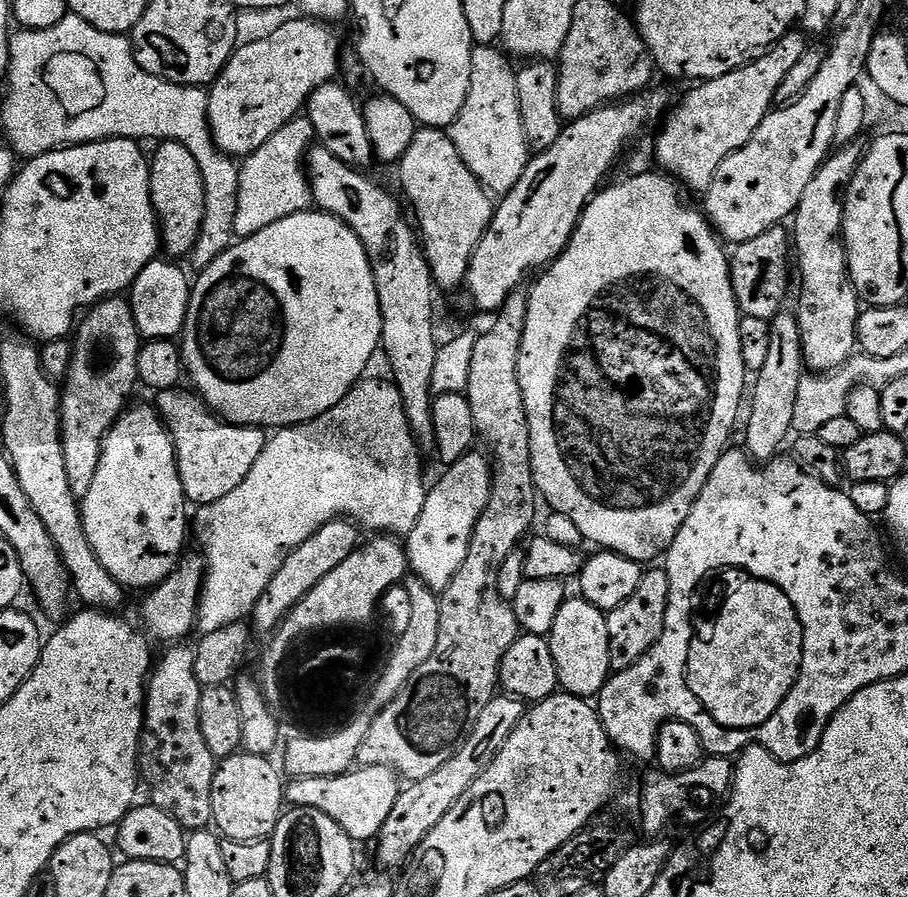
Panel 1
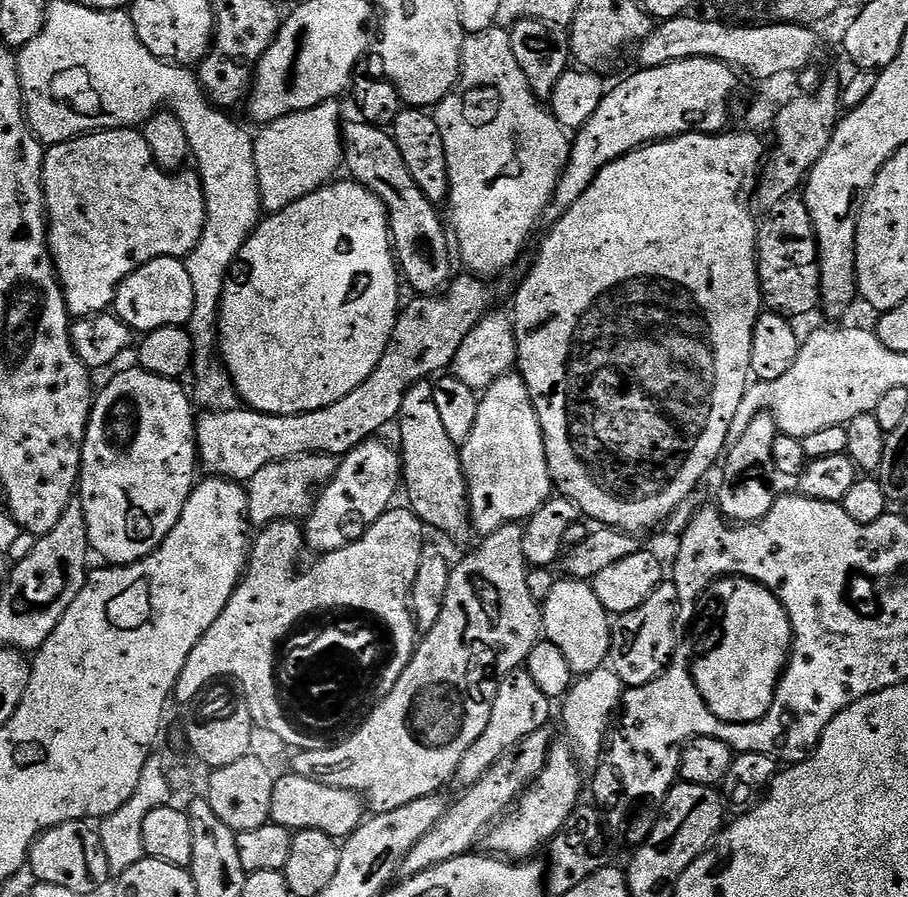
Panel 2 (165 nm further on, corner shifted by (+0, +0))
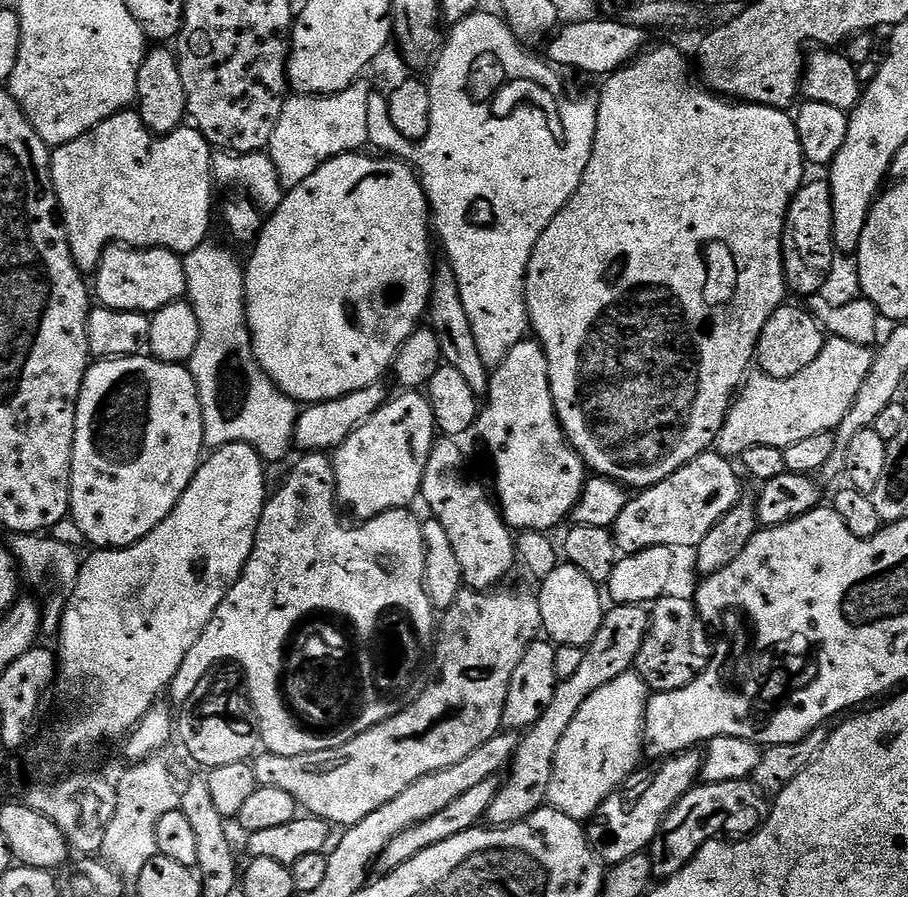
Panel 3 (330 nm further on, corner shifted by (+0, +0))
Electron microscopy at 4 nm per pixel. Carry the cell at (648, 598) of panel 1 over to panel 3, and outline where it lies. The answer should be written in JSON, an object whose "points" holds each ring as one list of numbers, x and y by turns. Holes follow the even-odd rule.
{"points":[[665,594,651,605,648,633,634,665,642,682,653,693,682,690,682,686,694,682,694,678,706,670,714,652,710,640,708,644,704,637,705,629,700,623,700,615,696,613,695,603,689,597,687,600,684,596,672,595]]}

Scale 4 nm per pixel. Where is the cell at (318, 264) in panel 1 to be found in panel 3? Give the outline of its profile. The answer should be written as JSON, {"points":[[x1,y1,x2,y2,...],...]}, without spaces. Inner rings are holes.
{"points":[[361,150,359,152,347,152,338,158,334,158,330,162,326,162,318,170,314,170,314,174,310,174,310,178,306,178,306,182,302,182,298,186,287,189,284,193,283,202,276,208,275,212,271,213,263,221,260,235,256,237,254,243,251,245,252,257,246,260,246,267,244,269,244,285,246,286,246,314,248,315,248,329,252,335,252,349,258,358,258,362,262,366,262,370,270,379,275,382,286,395,295,400,297,405,307,406,309,404,324,404,328,400,337,400,346,394,354,394,363,388,371,388,379,385,380,379,384,375,389,375,390,369,395,365,396,356,400,352,400,347,410,339,412,333,417,328,421,327,422,321,425,319,428,303,432,297,432,273,434,271,434,259,432,260,432,240,434,244,434,236,430,231,430,209,428,207,428,199,424,193,423,186,420,185,420,178,412,170,412,165,405,164,403,160,389,158,384,154,372,154,376,156,367,156,367,151]]}

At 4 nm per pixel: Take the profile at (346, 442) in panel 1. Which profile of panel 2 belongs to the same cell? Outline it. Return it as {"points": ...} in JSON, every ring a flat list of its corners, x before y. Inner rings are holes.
{"points":[[309,454,295,456,289,460,279,460,270,466,262,466,262,470,258,470,258,474,254,474,254,478,246,484,249,521,253,525,263,526,271,524,274,520,303,517,314,493,327,484,336,473,337,463,335,456]]}

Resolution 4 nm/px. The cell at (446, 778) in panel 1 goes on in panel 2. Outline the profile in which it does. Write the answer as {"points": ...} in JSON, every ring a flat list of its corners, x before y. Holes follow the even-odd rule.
{"points":[[521,666,510,670,506,678,500,680,498,694,492,703,490,710,490,722,486,722,486,730,482,730,482,738,462,754,462,762,456,769,455,779,461,780,461,785,467,786,478,782,502,754,506,754,518,742,525,740,534,730,549,727,548,719,552,716,553,701,549,700,546,694,534,683,534,678,530,678,527,667]]}

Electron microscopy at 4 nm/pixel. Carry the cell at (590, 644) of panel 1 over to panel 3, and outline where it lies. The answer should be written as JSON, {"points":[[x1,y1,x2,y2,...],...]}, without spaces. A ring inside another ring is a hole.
{"points":[[561,562,556,565,554,574,547,576,539,587,543,635,557,646,565,644,585,649,590,642,594,642,594,634,598,634,606,611,606,600,602,595,601,585,571,562]]}

